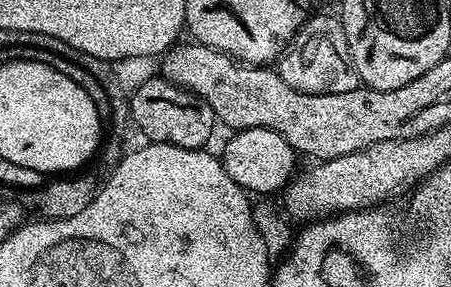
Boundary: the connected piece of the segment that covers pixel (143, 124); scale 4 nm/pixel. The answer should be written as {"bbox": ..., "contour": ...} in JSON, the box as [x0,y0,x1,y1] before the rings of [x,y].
{"bbox":[130,78,218,148],"contour":[[[155,78],[143,82],[136,92],[131,93],[132,110],[130,117],[141,133],[154,144],[173,144],[183,148],[204,148],[211,138],[212,131],[218,128],[218,121],[214,110],[193,92],[178,88],[164,78]]]}

